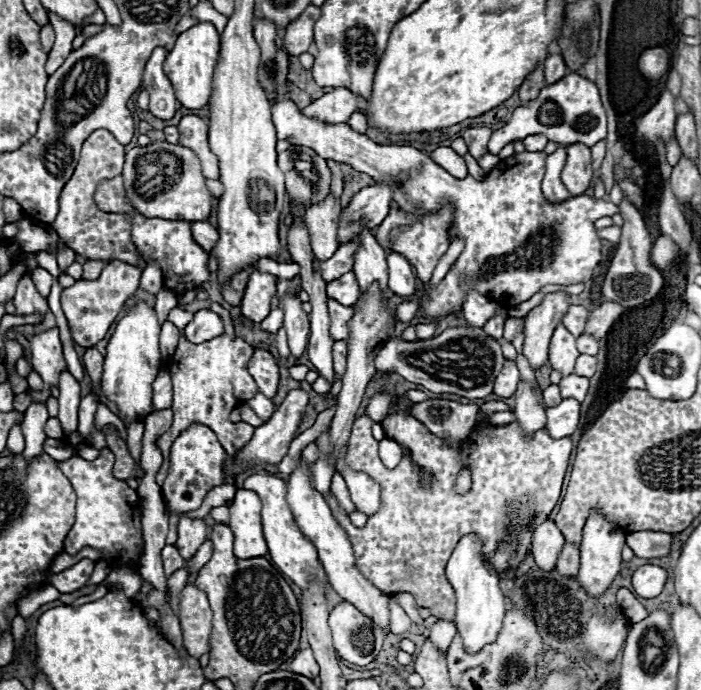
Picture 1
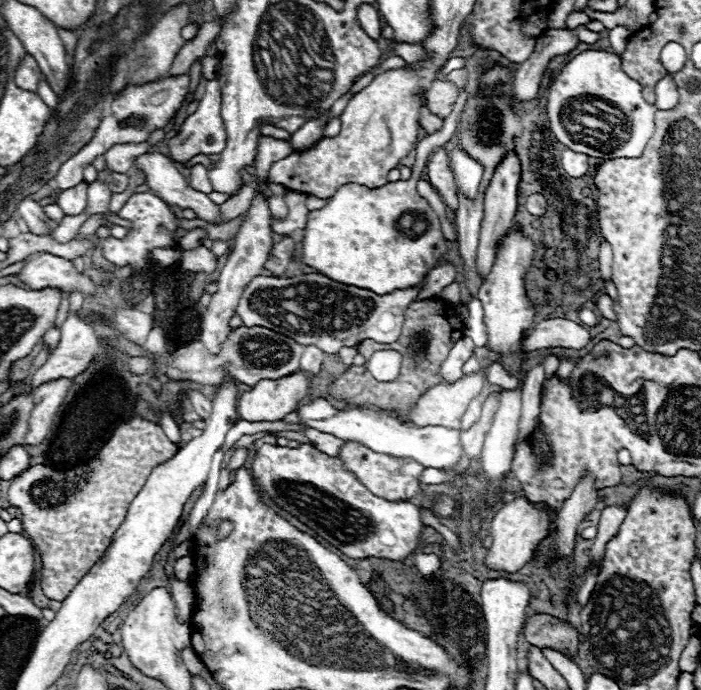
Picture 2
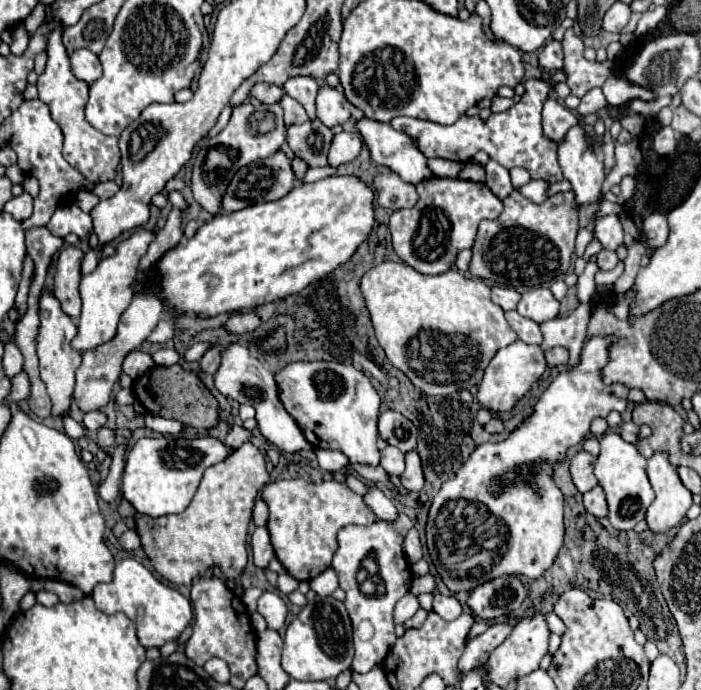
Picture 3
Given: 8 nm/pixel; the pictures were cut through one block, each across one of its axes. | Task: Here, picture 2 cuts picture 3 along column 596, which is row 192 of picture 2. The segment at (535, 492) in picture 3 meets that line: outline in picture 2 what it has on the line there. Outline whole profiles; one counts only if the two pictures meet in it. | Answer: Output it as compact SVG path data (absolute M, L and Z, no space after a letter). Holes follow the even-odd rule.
M418 176L388 182L376 190L360 184L342 186L328 198L324 208L308 212L300 248L302 262L330 280L376 294L390 294L420 284L442 260L446 240L440 232L438 216L416 192L416 180Z

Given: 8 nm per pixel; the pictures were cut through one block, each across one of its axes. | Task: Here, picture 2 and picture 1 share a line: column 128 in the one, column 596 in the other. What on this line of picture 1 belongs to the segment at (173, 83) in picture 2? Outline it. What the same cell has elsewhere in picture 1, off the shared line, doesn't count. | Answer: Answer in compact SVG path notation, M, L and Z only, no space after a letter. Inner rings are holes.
M566 74L558 82L544 86L538 94L538 98L530 100L528 104L520 104L512 118L508 120L506 126L498 128L490 142L488 142L488 152L498 154L506 144L524 140L526 136L534 134L544 134L550 142L556 142L560 146L570 146L570 144L584 144L592 148L596 142L606 138L606 110L600 102L600 94L594 82L580 74Z

